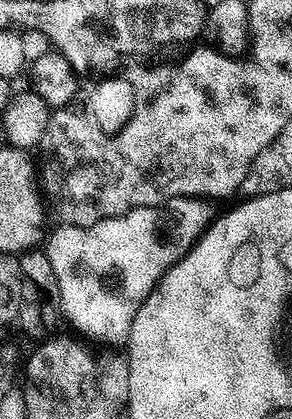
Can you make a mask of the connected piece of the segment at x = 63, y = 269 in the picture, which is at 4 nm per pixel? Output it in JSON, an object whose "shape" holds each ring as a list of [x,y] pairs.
{"shape":[[[176,196],[162,205],[163,212],[159,212],[158,207],[134,208],[125,214],[105,218],[84,228],[72,224],[59,224],[56,232],[46,237],[45,251],[51,263],[50,275],[57,285],[59,304],[66,323],[68,320],[76,328],[74,331],[88,341],[98,342],[103,346],[122,345],[131,333],[133,318],[143,299],[206,232],[207,225],[213,219],[213,211],[211,212],[207,204],[210,203],[203,198]]]}

